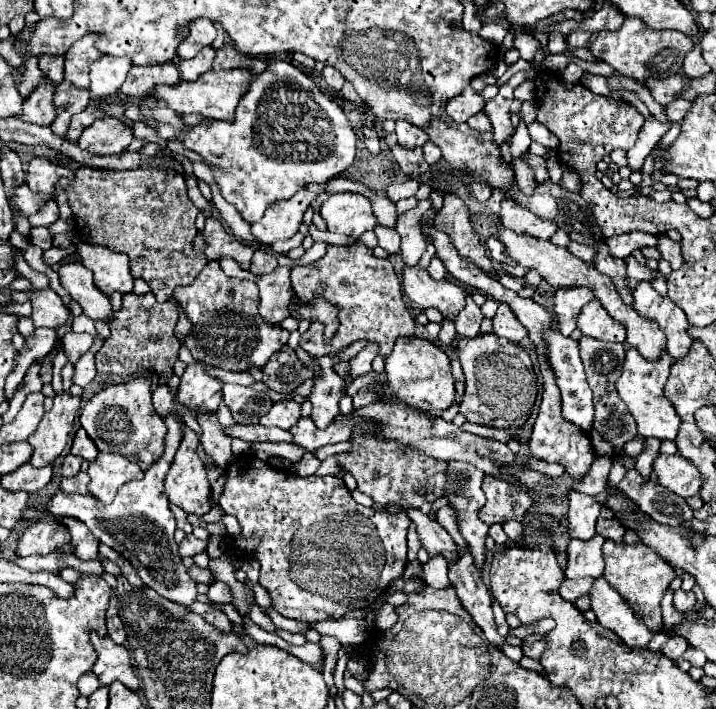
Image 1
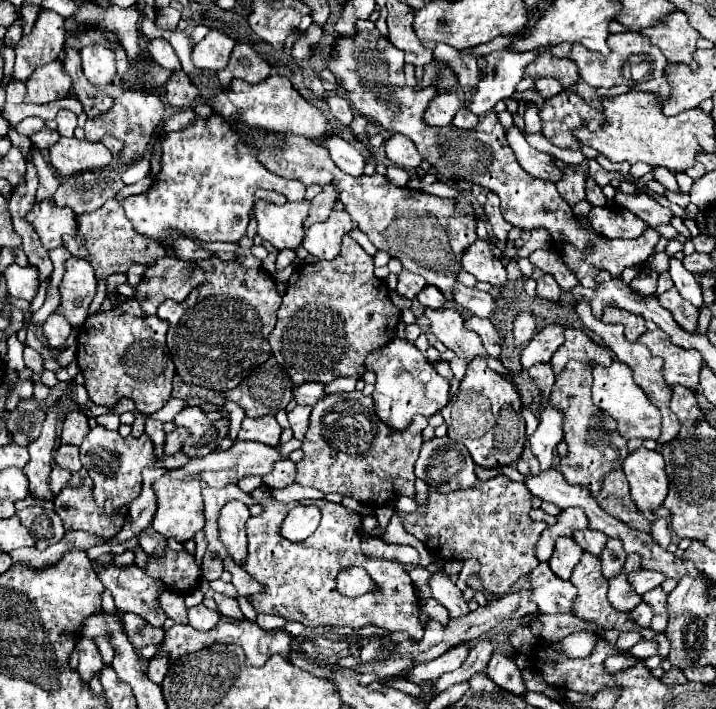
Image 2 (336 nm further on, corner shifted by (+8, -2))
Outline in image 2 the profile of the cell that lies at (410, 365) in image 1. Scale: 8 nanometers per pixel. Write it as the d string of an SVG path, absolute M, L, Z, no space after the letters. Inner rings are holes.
M396 337L388 343L388 347L370 353L366 359L366 369L376 373L376 389L372 393L376 413L392 429L406 429L418 413L424 417L438 413L450 399L448 379L440 377L432 363L410 341Z

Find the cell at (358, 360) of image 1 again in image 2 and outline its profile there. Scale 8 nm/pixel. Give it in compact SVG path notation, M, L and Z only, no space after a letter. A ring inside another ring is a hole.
M310 381L300 385L298 389L294 389L294 397L298 401L298 405L316 405L320 399L324 399L326 391L324 391L324 383L318 381Z

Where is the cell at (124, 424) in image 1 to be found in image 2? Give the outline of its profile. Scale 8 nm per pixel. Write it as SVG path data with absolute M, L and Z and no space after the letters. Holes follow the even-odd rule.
M102 425L92 427L88 431L88 435L84 437L84 443L80 445L80 461L88 469L92 481L94 481L96 503L104 503L106 497L110 497L112 503L116 503L116 507L126 505L140 495L140 489L142 489L142 475L140 473L148 465L176 469L184 466L190 460L182 452L178 452L175 456L167 455L164 459L156 459L154 449L152 449L152 441L148 439L146 433L142 433L140 437L132 437L132 435L122 437L118 431L110 431Z

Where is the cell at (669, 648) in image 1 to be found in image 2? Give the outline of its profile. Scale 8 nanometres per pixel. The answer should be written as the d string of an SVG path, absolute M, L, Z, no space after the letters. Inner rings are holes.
M642 639L642 641L638 641L630 651L632 651L632 655L634 655L634 657L648 659L648 657L652 657L652 655L656 655L656 653L658 653L658 643L656 643L656 641Z

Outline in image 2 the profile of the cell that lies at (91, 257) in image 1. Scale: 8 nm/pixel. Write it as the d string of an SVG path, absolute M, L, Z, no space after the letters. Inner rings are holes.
M70 257L66 261L66 273L60 283L60 305L56 313L64 315L72 327L80 327L88 317L88 307L96 295L98 281L88 261Z

